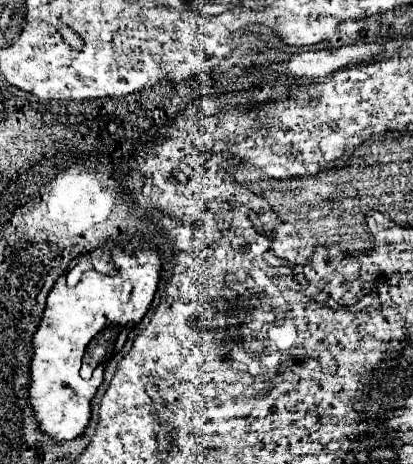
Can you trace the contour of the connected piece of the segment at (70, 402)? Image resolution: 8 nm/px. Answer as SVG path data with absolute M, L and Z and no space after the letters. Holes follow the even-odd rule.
M128 235L126 247L108 243L108 245L92 249L90 253L82 253L70 263L68 271L74 269L82 259L92 261L92 267L82 273L82 277L76 285L68 285L66 275L56 279L56 283L48 295L48 301L46 301L42 323L34 335L30 405L36 413L40 429L56 441L74 439L86 429L86 425L90 421L90 401L104 381L106 363L108 363L108 359L112 359L116 355L116 351L122 351L130 331L136 327L136 323L142 321L142 317L150 309L150 303L152 303L154 293L158 289L160 271L162 271L162 253L144 235ZM84 355L102 355L100 357L102 361L94 367L94 373L90 379L80 377Z

